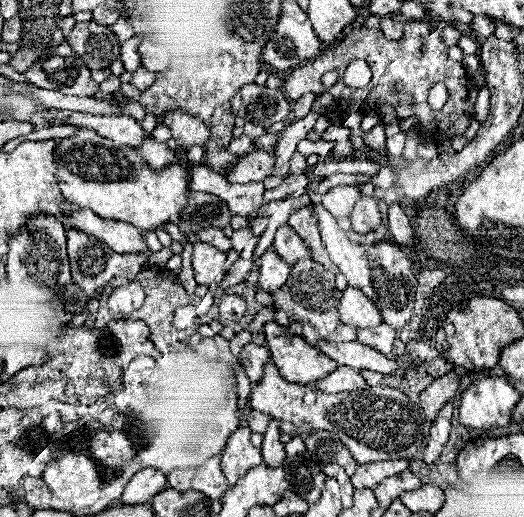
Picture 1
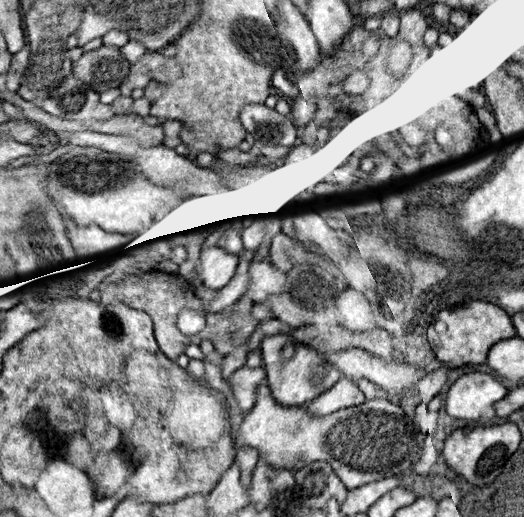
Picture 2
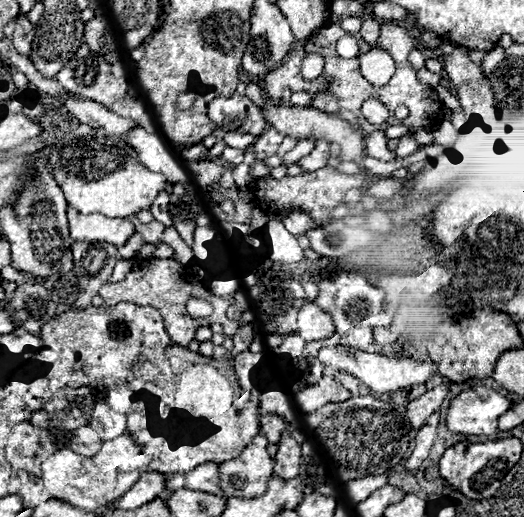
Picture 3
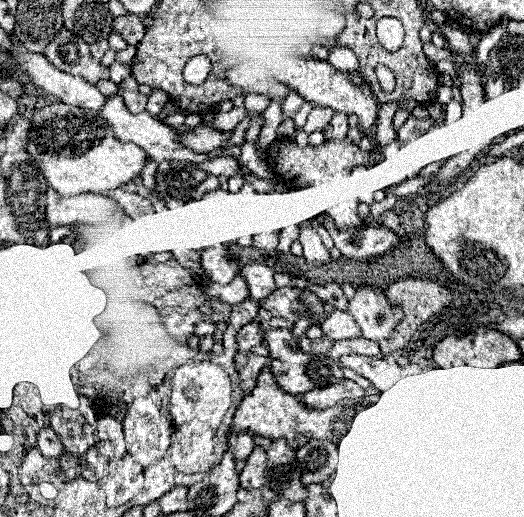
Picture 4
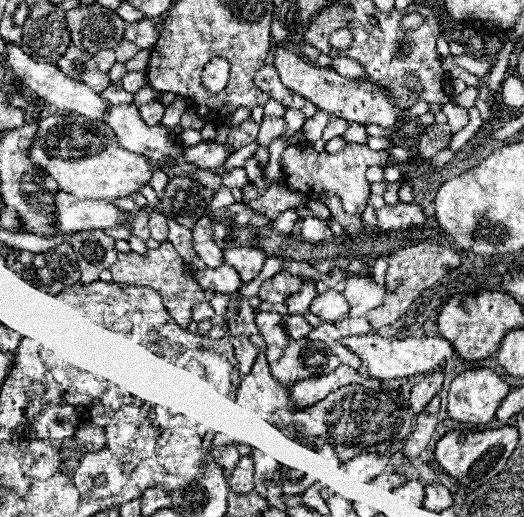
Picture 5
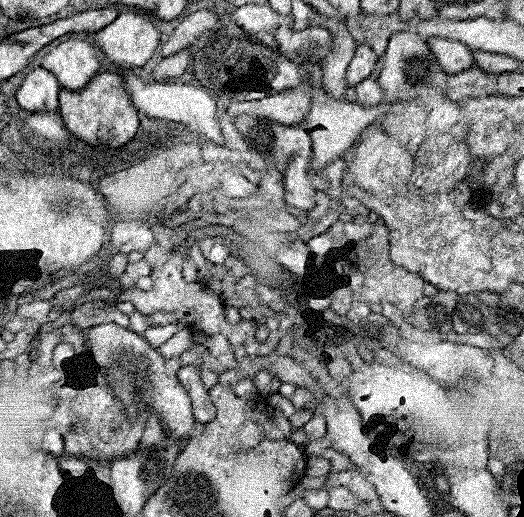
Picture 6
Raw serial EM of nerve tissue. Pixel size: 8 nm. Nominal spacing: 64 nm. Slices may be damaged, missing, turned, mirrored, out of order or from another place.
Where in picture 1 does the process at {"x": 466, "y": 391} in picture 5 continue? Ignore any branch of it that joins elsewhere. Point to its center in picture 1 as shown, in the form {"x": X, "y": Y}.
{"x": 490, "y": 404}

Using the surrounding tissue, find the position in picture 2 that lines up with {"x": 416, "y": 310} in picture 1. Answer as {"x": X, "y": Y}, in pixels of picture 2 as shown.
{"x": 411, "y": 302}

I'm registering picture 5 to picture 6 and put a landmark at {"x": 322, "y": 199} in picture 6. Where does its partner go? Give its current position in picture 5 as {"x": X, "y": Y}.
{"x": 244, "y": 329}

